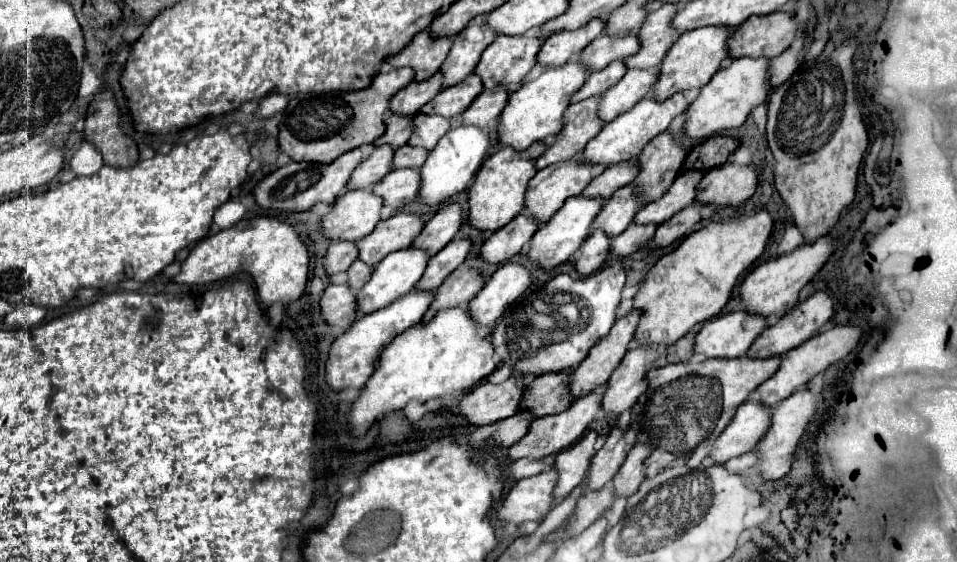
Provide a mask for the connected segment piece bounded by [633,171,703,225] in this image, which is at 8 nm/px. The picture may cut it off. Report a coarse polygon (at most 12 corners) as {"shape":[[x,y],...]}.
{"shape":[[687,171],[633,223],[661,225],[695,201],[701,171]]}

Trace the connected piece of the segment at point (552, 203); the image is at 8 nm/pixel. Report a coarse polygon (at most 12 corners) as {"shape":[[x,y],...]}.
{"shape":[[577,157],[537,171],[525,215],[549,221],[603,167]]}

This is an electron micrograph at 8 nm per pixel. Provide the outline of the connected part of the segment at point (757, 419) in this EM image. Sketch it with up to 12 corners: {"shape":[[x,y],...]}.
{"shape":[[757,399],[739,405],[709,461],[723,465],[753,451],[771,423]]}

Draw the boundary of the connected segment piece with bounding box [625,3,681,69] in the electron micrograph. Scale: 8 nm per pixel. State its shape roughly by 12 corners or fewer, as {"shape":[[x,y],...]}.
{"shape":[[681,5],[651,11],[627,69],[655,69],[681,35],[671,19]]}

